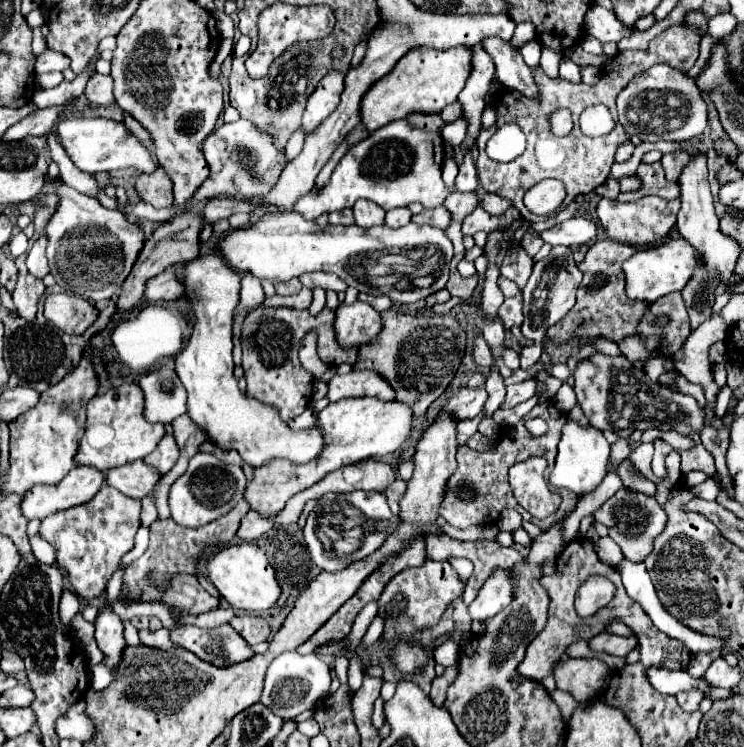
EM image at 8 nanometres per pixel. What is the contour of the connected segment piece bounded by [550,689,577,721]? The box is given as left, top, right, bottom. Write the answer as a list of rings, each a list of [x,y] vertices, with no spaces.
[[[555,689],[555,691],[551,692],[550,695],[553,697],[553,701],[559,705],[561,715],[563,715],[563,721],[567,721],[567,719],[569,719],[569,715],[573,713],[573,709],[575,709],[577,701],[575,701],[569,693],[563,693],[563,691],[559,691],[559,689]]]

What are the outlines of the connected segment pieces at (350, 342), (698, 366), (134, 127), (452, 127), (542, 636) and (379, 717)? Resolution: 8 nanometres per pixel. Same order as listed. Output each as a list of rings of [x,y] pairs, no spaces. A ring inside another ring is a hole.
[[[355,301],[353,305],[339,305],[335,311],[335,329],[341,345],[359,347],[377,337],[381,329],[381,317],[371,305],[363,301]]]
[[[713,315],[709,321],[699,325],[691,335],[685,339],[683,347],[673,355],[673,367],[685,375],[691,383],[701,383],[705,387],[707,403],[715,405],[715,395],[719,391],[717,383],[711,377],[711,365],[707,359],[707,351],[715,341],[725,339],[727,325],[723,323],[721,315]]]
[[[128,113],[123,114],[124,123],[127,125],[127,128],[140,140],[143,142],[149,142],[151,140],[150,134],[146,129],[144,129],[141,124],[136,121],[132,116]]]
[[[461,117],[461,119],[453,121],[453,123],[447,123],[447,125],[443,127],[441,135],[443,135],[443,139],[445,139],[451,147],[459,147],[461,141],[465,139],[465,131],[467,131],[467,121]]]
[[[583,539],[581,541],[571,541],[571,545],[567,545],[567,549],[561,553],[559,561],[557,561],[557,573],[547,577],[543,575],[541,577],[541,585],[543,589],[547,589],[547,595],[551,599],[551,605],[549,605],[549,617],[547,617],[547,625],[545,629],[531,641],[531,645],[527,647],[527,653],[525,653],[525,659],[519,663],[519,673],[523,673],[523,677],[527,679],[539,679],[539,667],[543,667],[543,661],[553,661],[553,657],[561,657],[563,651],[569,647],[569,643],[573,641],[579,641],[579,639],[591,639],[595,637],[597,633],[601,633],[605,629],[605,625],[613,623],[613,619],[617,621],[627,621],[627,627],[635,625],[635,621],[641,621],[641,615],[647,615],[639,603],[631,601],[631,597],[625,593],[625,587],[621,583],[621,575],[617,573],[617,569],[613,567],[607,567],[603,565],[597,555],[593,553],[593,557],[589,557],[587,561],[583,561]],[[591,573],[601,573],[605,575],[607,579],[611,579],[615,585],[617,585],[617,593],[613,597],[613,601],[599,609],[595,615],[591,617],[579,617],[575,613],[575,607],[573,607],[573,599],[575,599],[575,593],[579,589],[579,585],[585,581],[587,575]]]
[[[379,697],[375,701],[375,709],[373,709],[373,715],[371,715],[371,723],[381,729],[385,725],[385,715],[383,715],[383,697]]]

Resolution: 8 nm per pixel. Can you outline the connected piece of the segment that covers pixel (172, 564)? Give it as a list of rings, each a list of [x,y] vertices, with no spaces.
[[[241,499],[227,515],[223,515],[223,517],[219,517],[207,525],[201,525],[199,529],[181,527],[171,519],[153,521],[149,525],[147,551],[125,569],[121,597],[125,597],[125,589],[127,589],[131,593],[133,601],[157,601],[157,599],[161,599],[161,591],[167,585],[165,577],[171,577],[175,573],[195,573],[195,563],[197,563],[199,551],[203,551],[205,547],[213,547],[215,543],[233,541],[235,533],[239,529],[239,521],[247,515],[247,511],[249,511],[249,505],[245,499]]]

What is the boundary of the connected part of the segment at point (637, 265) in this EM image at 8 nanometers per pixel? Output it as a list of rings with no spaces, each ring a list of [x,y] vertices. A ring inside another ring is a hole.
[[[683,237],[669,239],[669,241],[661,243],[659,247],[637,251],[629,261],[623,263],[625,281],[627,281],[627,285],[625,285],[627,297],[639,299],[645,303],[655,303],[663,295],[681,291],[687,285],[687,281],[693,277],[695,267],[697,267],[695,251],[691,249],[691,245],[687,245],[687,241],[683,241]]]

